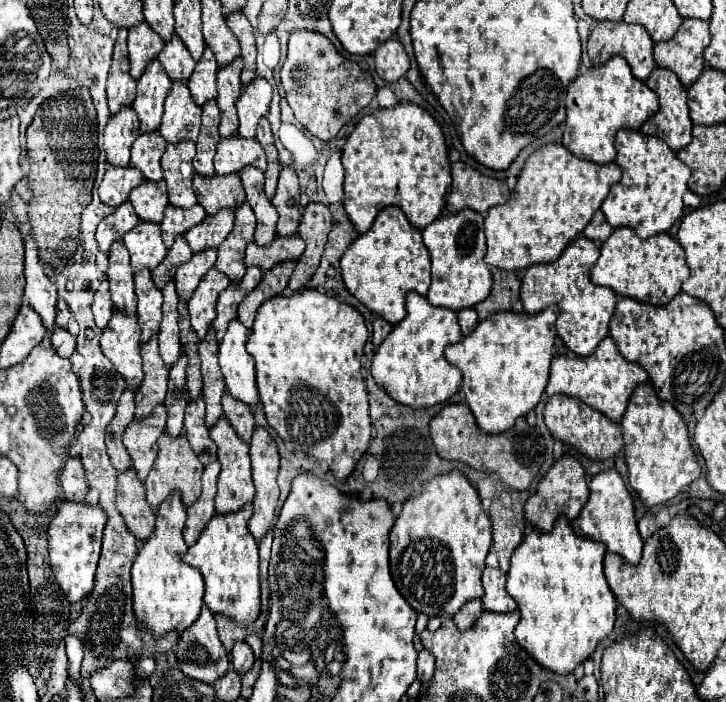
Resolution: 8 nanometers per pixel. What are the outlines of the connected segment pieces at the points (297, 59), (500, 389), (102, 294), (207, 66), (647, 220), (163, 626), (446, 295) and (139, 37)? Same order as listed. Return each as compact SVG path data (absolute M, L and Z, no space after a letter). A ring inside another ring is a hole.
M295 30L291 34L281 84L295 118L321 140L337 136L341 126L373 100L377 90L371 72L363 72L357 62L341 56L329 38L313 30Z
M557 306L537 314L503 310L481 320L461 342L445 348L445 358L463 372L463 392L479 428L487 434L509 430L519 416L537 406L549 380Z
M103 280L99 290L95 292L95 300L93 300L93 314L95 314L95 324L103 330L111 318L113 312L113 302L109 296L109 282Z
M205 48L201 60L197 62L187 86L191 90L191 96L197 106L203 106L205 100L211 100L217 96L215 88L215 74L217 74L217 60L209 48Z
M619 130L615 148L615 162L621 168L623 176L617 184L613 184L601 204L607 222L613 228L629 226L643 240L659 232L667 232L683 214L683 194L689 190L687 180L691 176L691 168L675 156L675 152L665 144L665 140L657 136L647 136L639 130Z
M173 490L157 508L157 524L153 534L141 544L133 568L133 608L139 622L147 624L147 630L155 636L163 636L169 630L183 632L193 620L197 620L203 606L205 582L197 568L183 562L187 544L183 540L185 526L185 504L181 492Z
M463 208L457 214L447 214L437 218L433 224L423 228L423 242L431 254L431 288L429 302L433 306L443 306L451 310L461 310L475 306L491 292L491 270L483 262L485 256L485 234L483 234L483 216L471 208Z
M141 22L129 28L129 62L131 62L131 76L139 78L141 70L145 70L147 62L157 58L165 40L153 32L147 22Z

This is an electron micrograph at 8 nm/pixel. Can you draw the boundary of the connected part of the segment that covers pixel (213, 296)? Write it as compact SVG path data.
M213 266L203 280L199 282L197 290L193 292L193 296L187 302L189 314L191 314L191 326L197 332L197 336L203 340L209 324L215 320L215 302L221 290L225 290L229 286L229 278L223 272L217 272L217 268Z

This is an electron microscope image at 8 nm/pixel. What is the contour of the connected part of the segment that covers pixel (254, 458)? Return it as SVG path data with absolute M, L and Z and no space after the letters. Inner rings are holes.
M257 426L249 442L255 498L253 498L253 516L249 520L249 532L261 540L271 528L275 518L275 508L279 500L277 472L279 472L279 450L271 434Z

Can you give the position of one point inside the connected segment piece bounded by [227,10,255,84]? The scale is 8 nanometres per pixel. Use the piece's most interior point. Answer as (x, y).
(238, 22)

